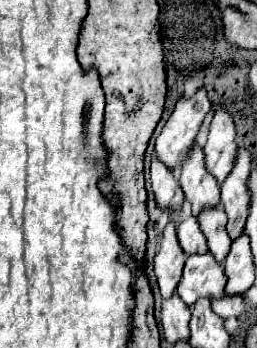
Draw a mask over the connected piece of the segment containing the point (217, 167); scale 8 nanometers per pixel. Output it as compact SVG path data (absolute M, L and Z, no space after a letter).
M217 108L213 112L215 116L209 126L209 140L205 146L205 166L221 186L235 166L237 142L231 116L223 108Z

